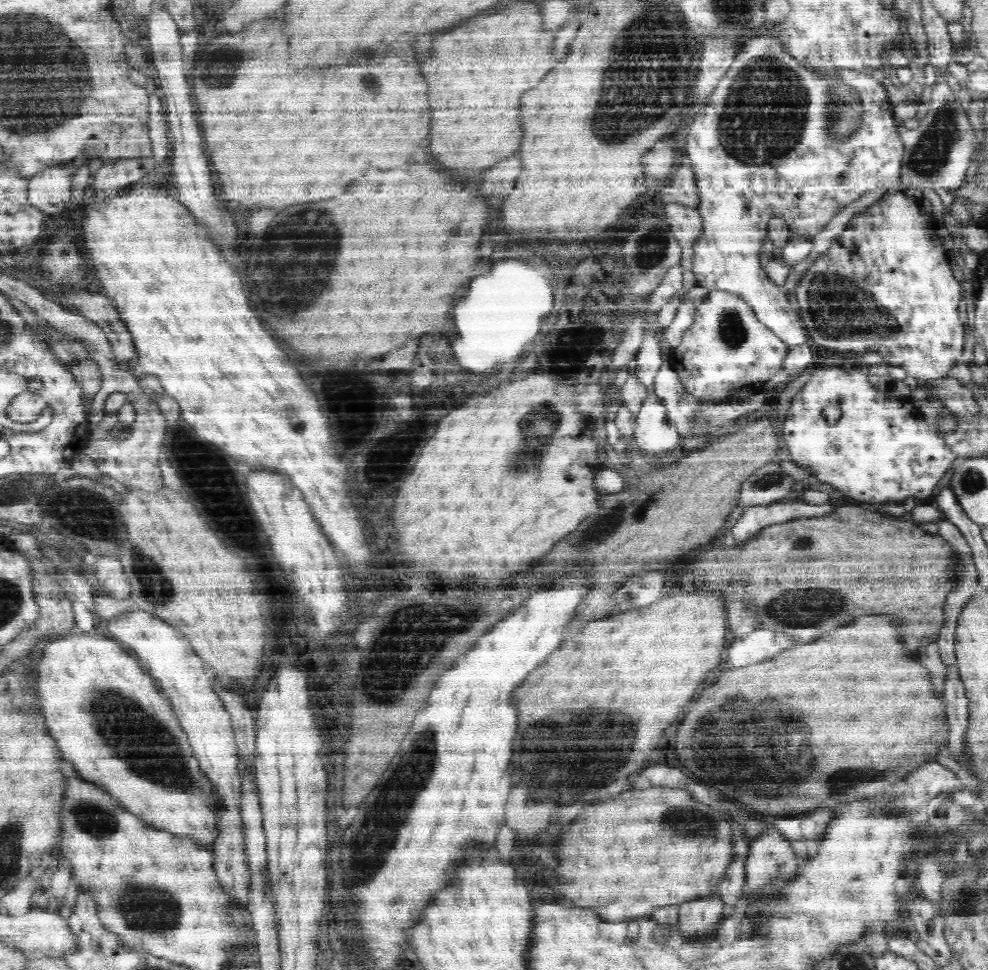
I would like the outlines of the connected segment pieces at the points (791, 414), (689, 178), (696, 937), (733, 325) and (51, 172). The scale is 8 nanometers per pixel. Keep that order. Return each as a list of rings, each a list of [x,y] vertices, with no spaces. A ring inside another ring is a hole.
[[[826,366],[822,372],[811,372],[810,380],[796,392],[790,402],[790,408],[784,420],[784,452],[801,470],[802,474],[794,478],[786,501],[800,502],[806,498],[806,492],[812,490],[805,484],[805,476],[812,476],[818,484],[830,484],[843,494],[868,506],[872,502],[900,500],[906,496],[928,496],[936,492],[938,481],[946,470],[955,464],[958,456],[944,437],[937,431],[936,424],[928,424],[919,412],[918,405],[911,398],[884,394],[874,388],[862,372],[840,372],[836,366]],[[826,408],[840,410],[840,418],[830,422],[824,416]]]
[[[682,166],[674,176],[670,176],[670,184],[661,188],[662,200],[668,202],[664,205],[674,203],[698,209],[702,205],[700,189],[696,171],[690,166]]]
[[[716,898],[708,900],[698,900],[692,904],[682,904],[680,914],[678,914],[678,930],[682,938],[690,944],[708,944],[708,940],[718,940],[720,936],[720,926],[724,920],[724,906]]]
[[[709,289],[707,297],[697,304],[694,321],[688,327],[683,346],[673,351],[676,366],[680,366],[680,381],[688,392],[710,399],[742,400],[760,392],[767,380],[782,368],[783,359],[790,348],[788,341],[782,340],[769,329],[744,297],[728,289]],[[680,354],[682,360],[676,360]]]
[[[68,162],[34,173],[30,180],[30,203],[53,217],[59,216],[71,198],[70,176],[73,175]]]

